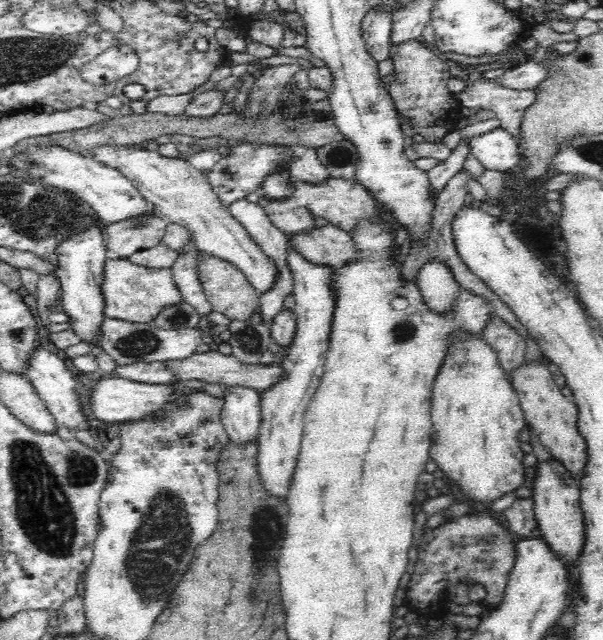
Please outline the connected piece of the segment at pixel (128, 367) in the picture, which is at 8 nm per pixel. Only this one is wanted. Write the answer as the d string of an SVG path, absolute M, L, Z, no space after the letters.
M134 362L134 364L116 364L114 366L114 375L126 381L169 385L174 383L174 377L170 371L162 365L162 362Z

